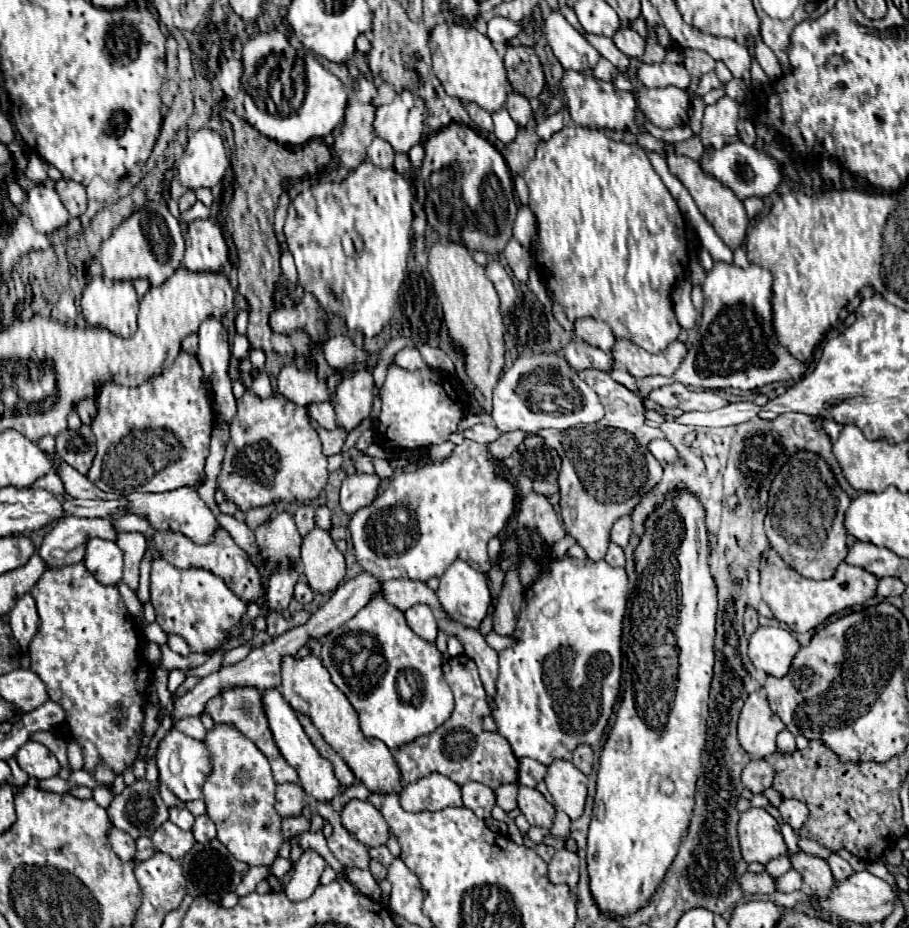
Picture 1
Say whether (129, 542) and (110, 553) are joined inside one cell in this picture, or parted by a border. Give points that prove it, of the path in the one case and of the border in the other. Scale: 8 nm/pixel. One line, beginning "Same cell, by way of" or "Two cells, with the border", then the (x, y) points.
Two cells, with the border (116, 542), (118, 544), (118, 547), (120, 547), (120, 549), (122, 549), (122, 551), (124, 552), (122, 580)

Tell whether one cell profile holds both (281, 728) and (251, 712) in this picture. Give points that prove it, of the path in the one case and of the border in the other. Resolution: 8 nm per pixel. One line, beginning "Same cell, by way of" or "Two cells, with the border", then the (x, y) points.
Two cells, with the border (261, 692), (261, 706), (264, 708), (265, 718), (276, 742), (277, 750), (280, 750), (285, 762), (292, 767)

